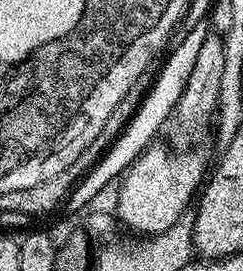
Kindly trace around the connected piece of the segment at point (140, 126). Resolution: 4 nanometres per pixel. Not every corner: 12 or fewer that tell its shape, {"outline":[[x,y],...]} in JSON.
{"outline":[[198,21],[171,52],[115,144],[77,183],[80,210],[148,149],[171,119],[201,45]]}

